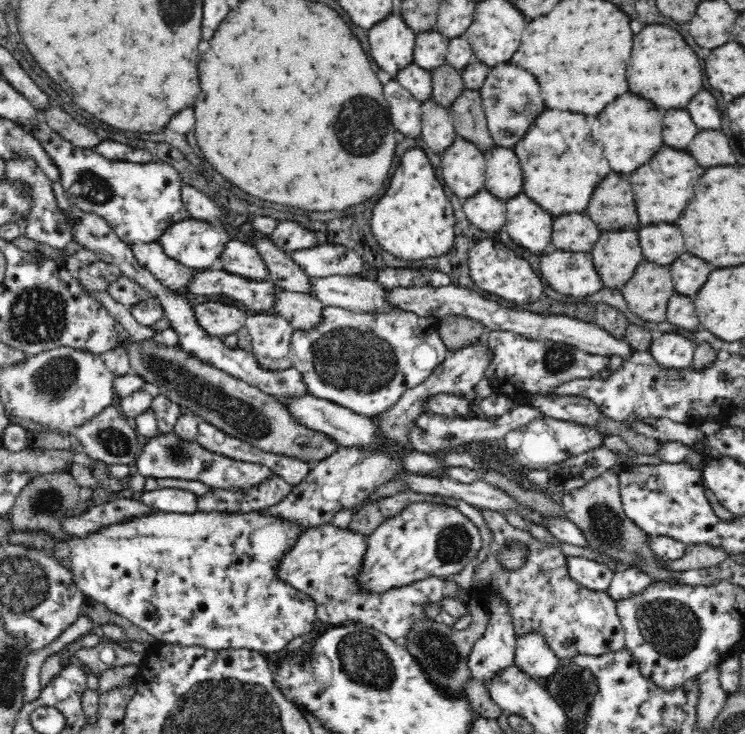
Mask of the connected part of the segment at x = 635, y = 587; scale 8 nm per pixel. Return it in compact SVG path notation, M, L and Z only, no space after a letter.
M631 566L628 569L614 572L611 584L606 593L616 601L620 600L620 598L639 594L654 582L654 578L650 577L649 574Z

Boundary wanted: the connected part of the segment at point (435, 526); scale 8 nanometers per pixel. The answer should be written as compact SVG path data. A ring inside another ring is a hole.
M412 502L368 535L360 585L368 593L386 593L429 577L450 577L462 572L482 545L478 527L460 510L437 503Z

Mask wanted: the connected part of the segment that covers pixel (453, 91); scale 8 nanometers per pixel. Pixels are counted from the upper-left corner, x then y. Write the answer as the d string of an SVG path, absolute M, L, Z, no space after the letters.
M440 64L430 70L432 75L432 98L447 110L465 89L461 70L451 64Z

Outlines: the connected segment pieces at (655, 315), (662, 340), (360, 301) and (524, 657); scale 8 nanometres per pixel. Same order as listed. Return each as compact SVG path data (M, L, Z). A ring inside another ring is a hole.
M643 260L632 278L620 288L629 311L648 322L664 322L667 304L674 292L668 266L656 266ZM660 272L660 276L658 276Z
M664 332L659 338L650 342L649 352L654 360L667 369L685 369L693 362L692 352L696 339L688 339L683 335Z
M359 275L310 277L310 292L308 294L316 297L324 306L336 306L354 312L390 312L394 309L394 305L386 301L386 289L372 280L362 279Z
M526 632L517 636L515 665L532 678L546 678L556 672L560 659L541 632Z

